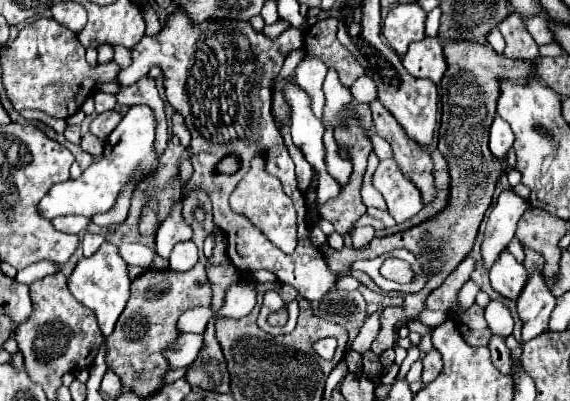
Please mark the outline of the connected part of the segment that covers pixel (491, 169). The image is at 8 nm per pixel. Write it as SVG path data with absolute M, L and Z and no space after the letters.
M449 42L445 44L445 60L447 70L441 80L441 102L443 102L443 116L441 116L441 128L439 128L439 152L445 156L449 166L449 204L429 218L427 222L421 222L409 230L373 238L371 246L367 250L355 250L344 246L341 251L325 250L325 262L333 273L340 276L351 275L357 278L363 285L372 291L376 291L372 279L361 272L351 272L351 262L362 259L373 259L385 252L391 252L395 248L407 248L415 258L421 262L427 284L421 292L403 295L403 308L385 308L381 312L381 330L371 346L371 350L381 356L387 348L393 346L393 326L399 318L415 318L425 308L425 296L433 292L441 282L463 262L463 258L471 252L477 228L483 220L485 210L491 204L495 184L497 180L509 172L509 168L503 168L503 164L491 154L489 150L489 126L493 124L495 112L497 112L497 100L501 94L501 80L511 84L529 84L535 78L535 64L523 62L523 60L511 60L503 54L497 54L493 48L483 44L469 44L469 42Z

